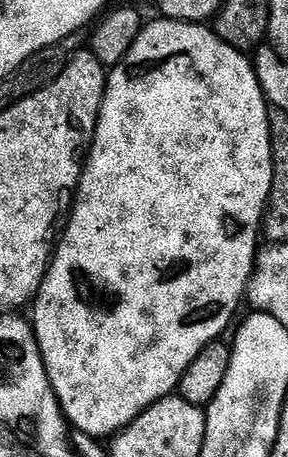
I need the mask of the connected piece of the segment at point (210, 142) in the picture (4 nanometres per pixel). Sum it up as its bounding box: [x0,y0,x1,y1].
[30,16,272,440]

